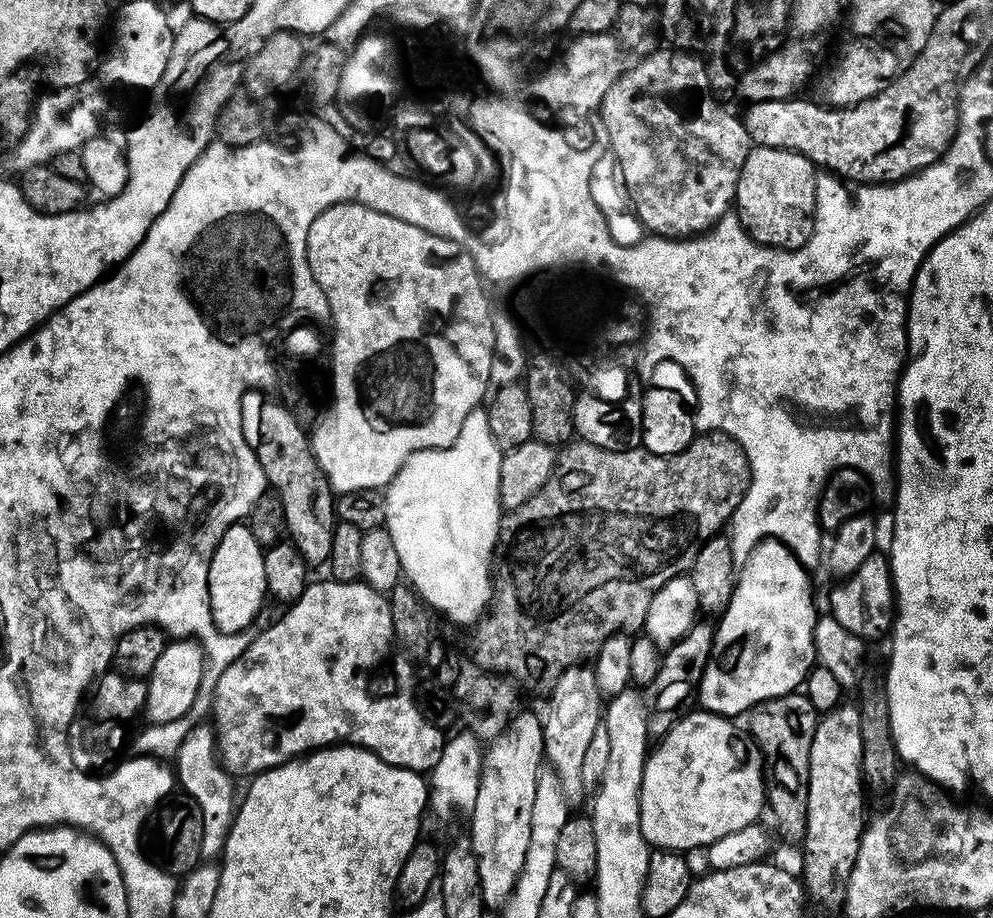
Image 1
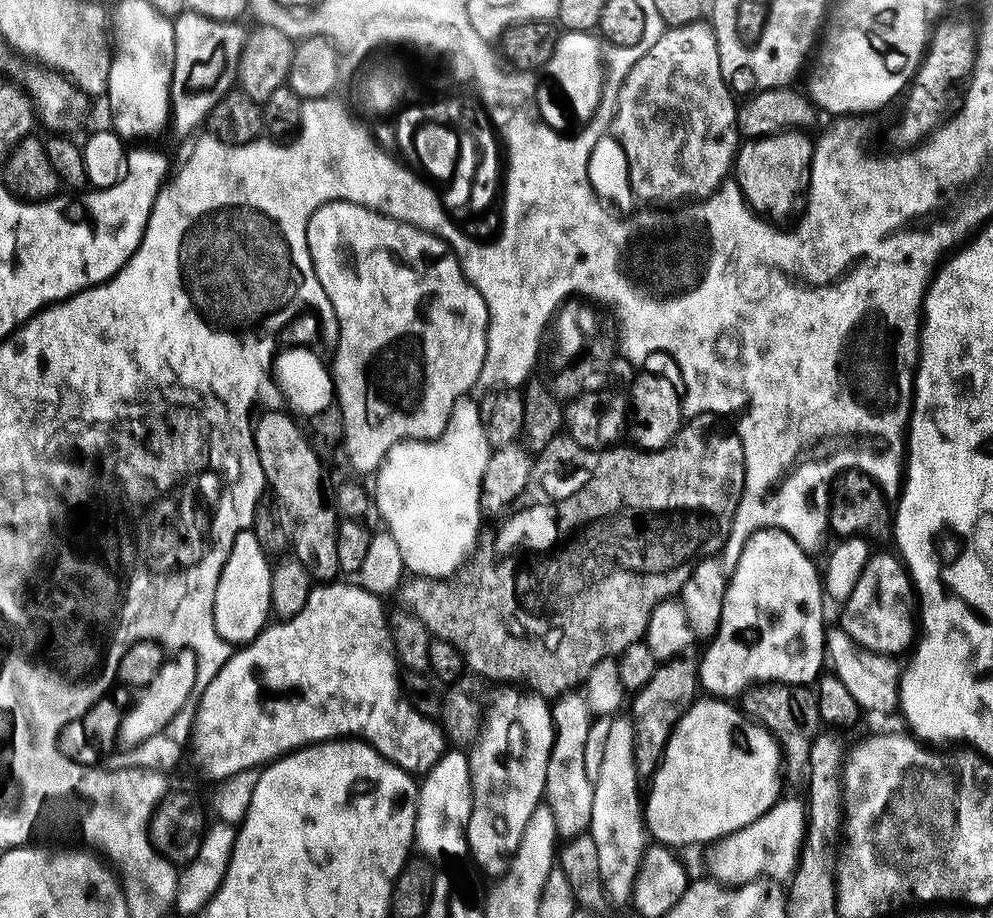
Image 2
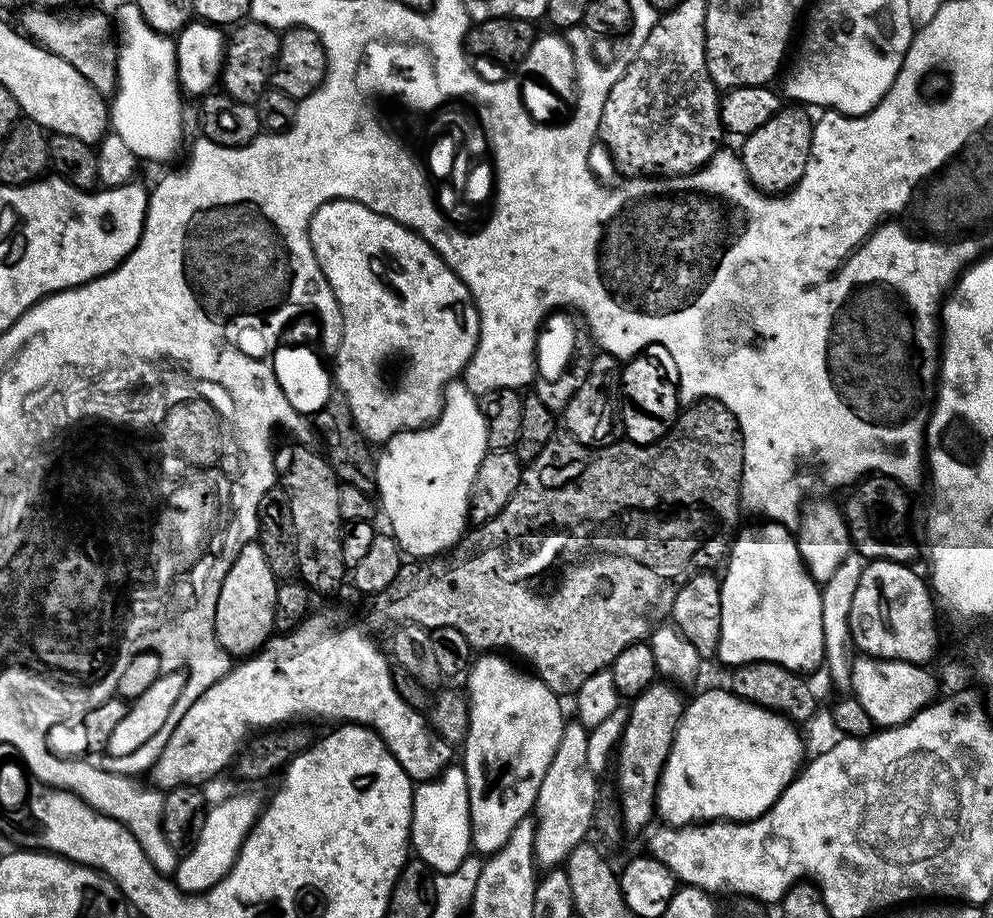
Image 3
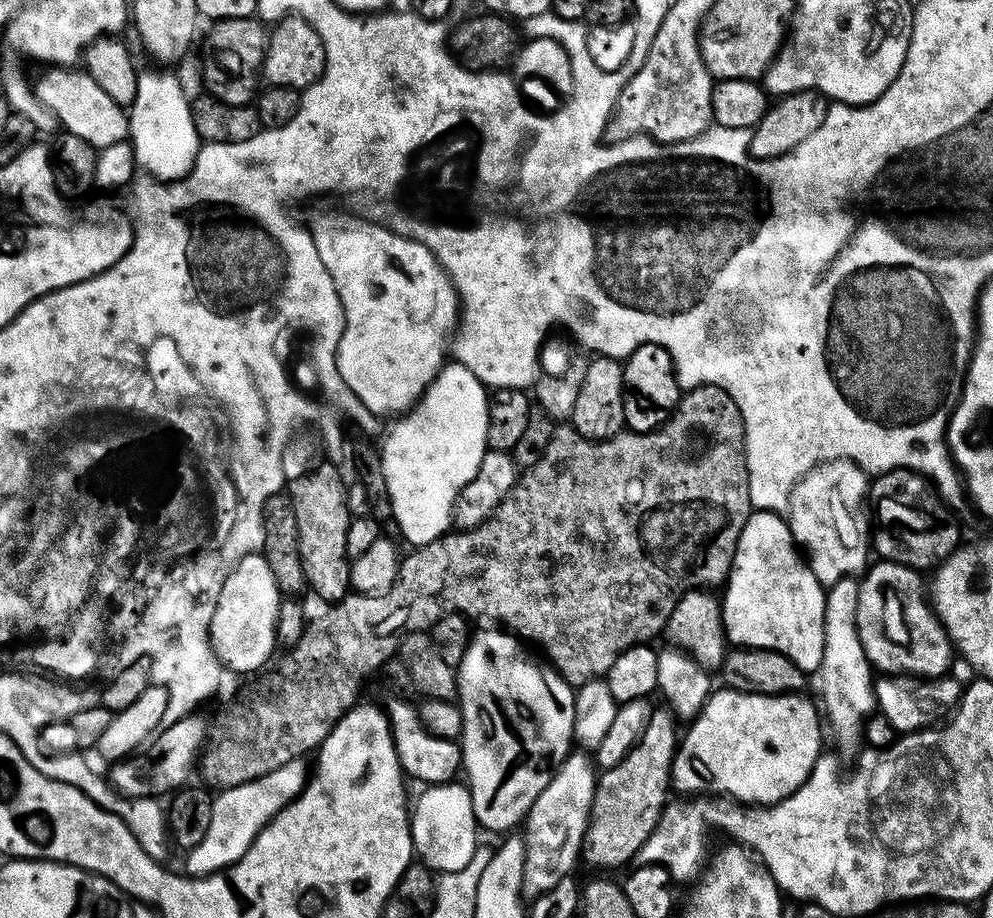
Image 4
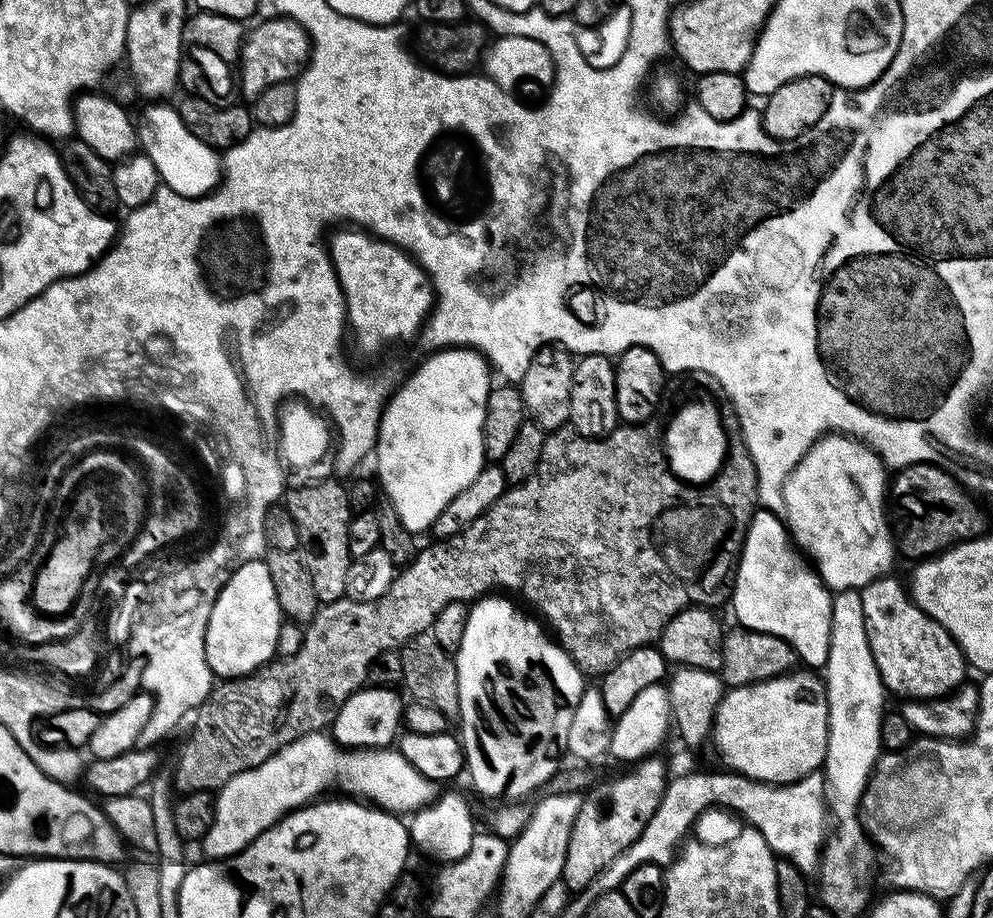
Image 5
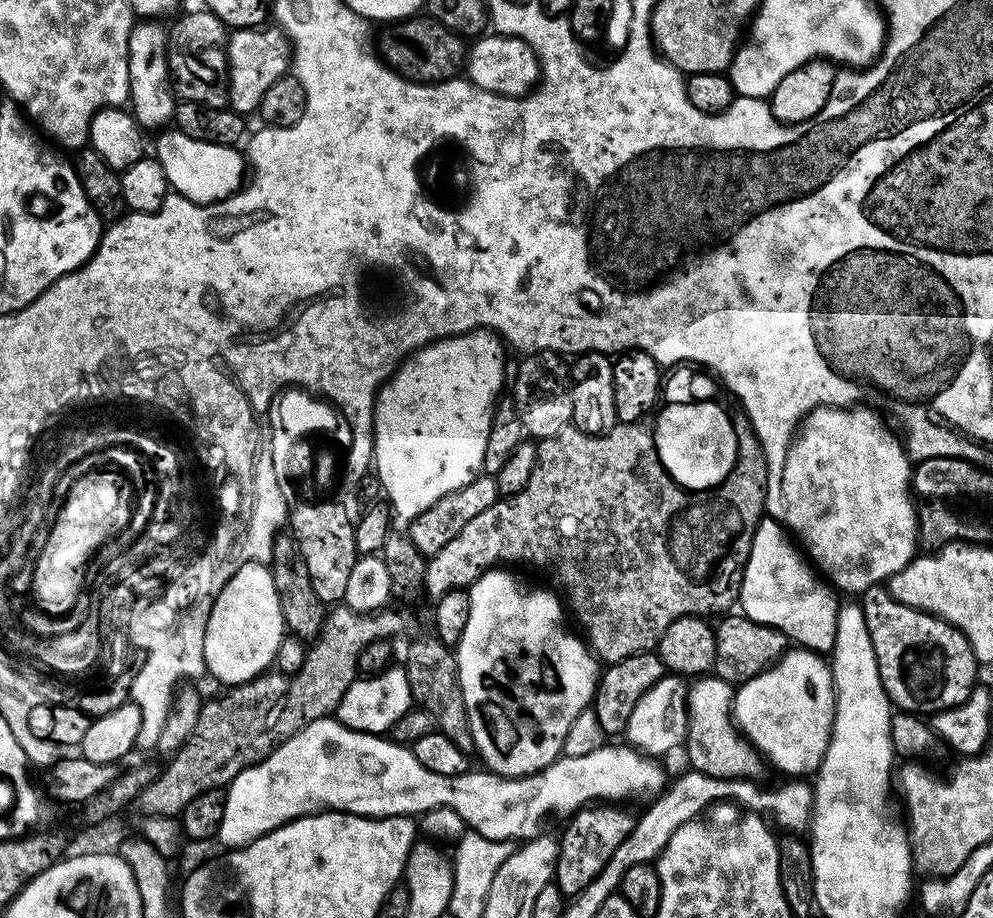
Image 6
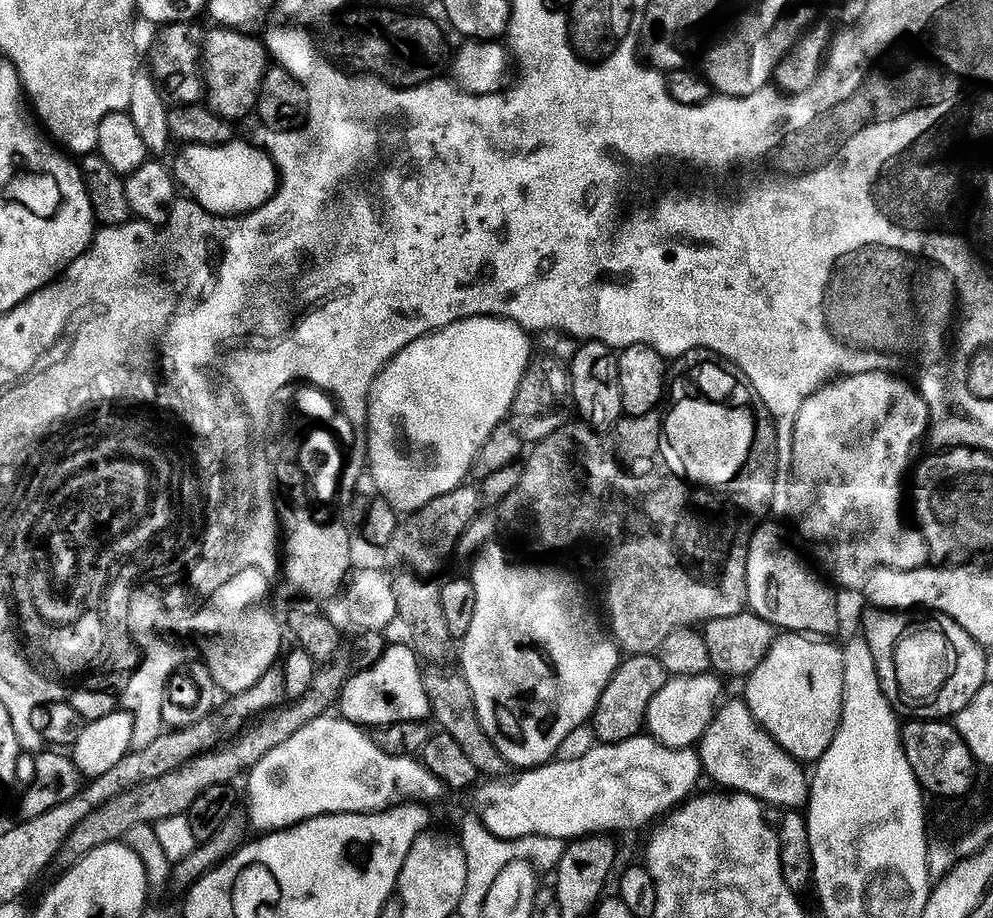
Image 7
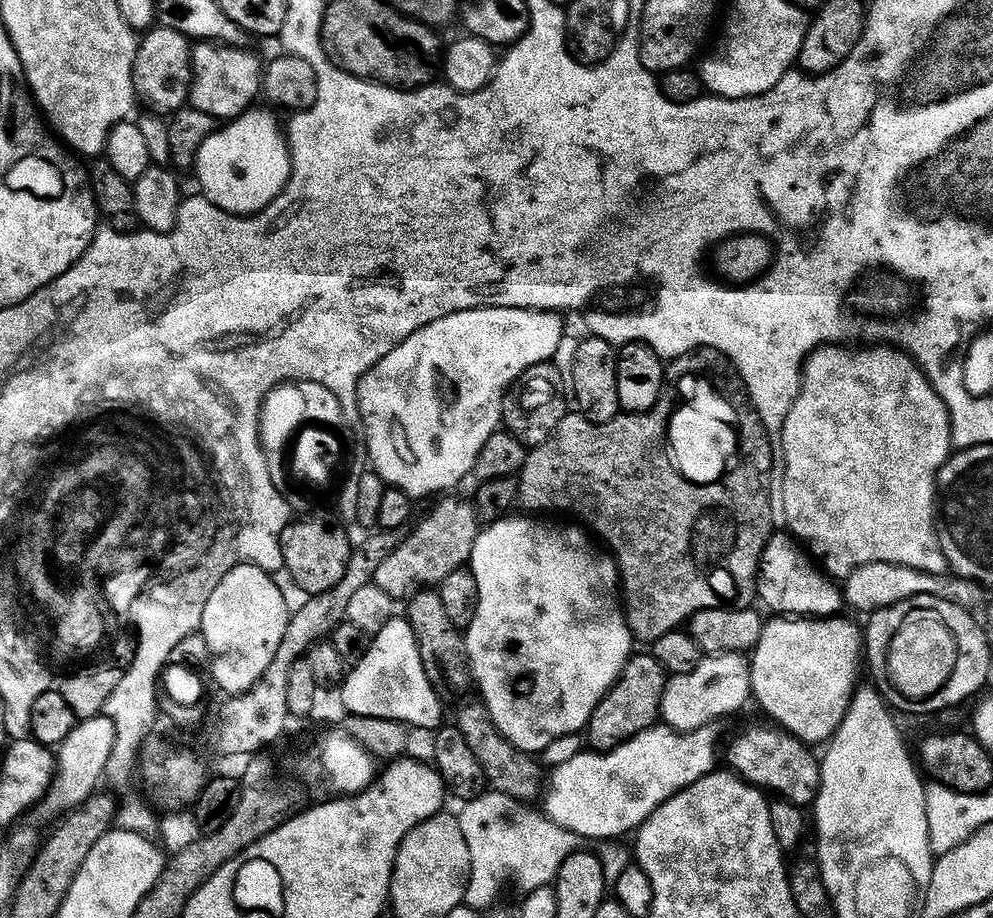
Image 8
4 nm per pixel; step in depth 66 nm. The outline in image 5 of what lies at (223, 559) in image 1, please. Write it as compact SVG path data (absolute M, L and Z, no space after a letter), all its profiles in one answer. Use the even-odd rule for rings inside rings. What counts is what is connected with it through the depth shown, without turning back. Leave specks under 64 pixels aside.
M263 559L245 560L224 583L214 602L214 610L210 610L210 622L206 626L204 635L204 657L213 677L247 676L263 664L267 664L276 656L276 643L281 623L282 613L278 606L278 598L274 594L274 581L270 579L270 570L264 564Z

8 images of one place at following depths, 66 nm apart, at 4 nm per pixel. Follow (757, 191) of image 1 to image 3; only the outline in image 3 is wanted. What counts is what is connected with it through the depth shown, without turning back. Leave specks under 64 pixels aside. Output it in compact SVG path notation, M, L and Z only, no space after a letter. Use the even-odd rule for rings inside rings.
M784 106L775 112L765 124L743 137L744 145L738 148L740 161L753 184L762 192L783 194L799 182L812 145L813 121L808 121L805 109L800 106Z

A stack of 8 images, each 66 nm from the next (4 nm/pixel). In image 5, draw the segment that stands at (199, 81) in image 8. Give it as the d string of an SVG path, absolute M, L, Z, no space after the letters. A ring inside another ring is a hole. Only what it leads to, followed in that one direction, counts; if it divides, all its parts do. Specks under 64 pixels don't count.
M264 18L256 29L249 31L240 48L238 88L248 98L255 98L275 84L283 84L299 77L310 63L313 41L308 32L291 18Z

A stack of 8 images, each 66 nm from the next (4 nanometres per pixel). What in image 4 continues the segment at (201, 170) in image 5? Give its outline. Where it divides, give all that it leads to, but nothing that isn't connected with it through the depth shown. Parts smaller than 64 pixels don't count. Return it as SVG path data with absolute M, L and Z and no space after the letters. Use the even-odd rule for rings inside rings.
M156 70L160 72L143 72L137 75L136 94L130 107L127 109L128 115L128 140L135 152L137 165L143 170L153 172L155 179L160 182L180 182L188 171L197 167L196 156L199 155L202 141L194 130L192 121L192 109L189 101L184 101L182 88L179 80L166 70Z

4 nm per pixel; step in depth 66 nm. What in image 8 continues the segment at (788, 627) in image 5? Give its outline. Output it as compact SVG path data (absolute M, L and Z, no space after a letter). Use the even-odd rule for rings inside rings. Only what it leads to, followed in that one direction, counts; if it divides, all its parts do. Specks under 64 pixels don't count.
M776 530L769 536L760 555L760 572L756 576L756 595L759 603L769 608L769 613L793 618L827 618L835 616L842 608L842 592L839 587L813 561L809 553L787 531Z

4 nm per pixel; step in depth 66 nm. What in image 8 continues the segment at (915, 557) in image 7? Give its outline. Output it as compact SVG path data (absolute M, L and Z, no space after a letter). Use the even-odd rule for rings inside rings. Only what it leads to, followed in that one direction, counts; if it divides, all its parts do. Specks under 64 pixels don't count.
M835 343L826 344L813 350L808 356L808 359L804 361L802 365L802 375L800 378L800 393L794 398L794 402L790 406L790 410L786 414L784 419L784 425L782 430L778 434L778 452L782 457L784 455L784 477L780 480L780 502L778 498L778 508L782 513L784 511L784 520L787 531L791 533L797 541L802 542L803 547L807 549L809 553L818 561L819 567L823 569L829 577L843 578L852 573L853 568L857 568L859 564L869 564L870 562L886 562L887 564L897 564L903 568L913 568L918 572L931 572L933 574L940 574L945 571L946 565L944 563L944 555L940 549L940 543L936 537L936 530L934 527L934 497L937 495L938 489L936 487L936 472L944 465L945 460L948 459L950 453L953 451L953 444L951 438L951 424L948 417L947 407L943 404L942 398L935 393L934 387L923 374L923 370L919 368L916 361L906 352L900 351L895 346L860 346L857 352L851 352L851 347L837 346Z

